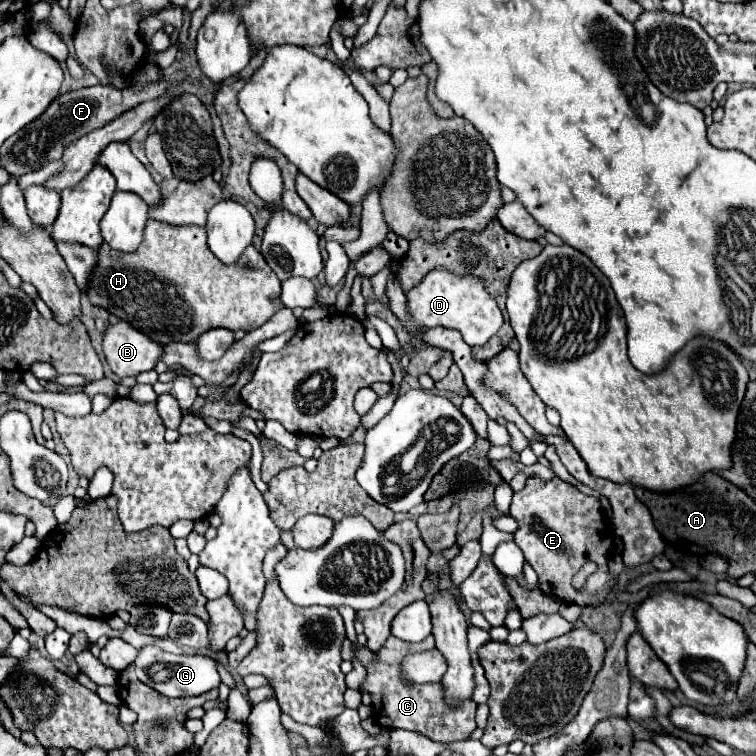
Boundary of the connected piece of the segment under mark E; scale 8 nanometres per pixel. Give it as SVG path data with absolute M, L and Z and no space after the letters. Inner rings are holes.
M529 478L527 486L521 492L513 494L509 514L519 522L515 544L523 550L525 560L537 572L541 590L545 594L555 596L561 602L579 606L601 604L603 600L609 600L611 588L617 584L607 574L607 556L613 547L614 535L605 524L597 498L585 496L575 486L559 478L549 482L543 482L541 478ZM587 560L599 564L599 578L589 580L581 590L573 590L571 578Z

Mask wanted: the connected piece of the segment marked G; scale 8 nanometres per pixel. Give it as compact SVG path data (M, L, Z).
M145 646L135 658L135 664L137 664L137 678L167 698L201 696L213 688L219 688L221 684L217 662L211 656L203 654L169 654L157 646Z

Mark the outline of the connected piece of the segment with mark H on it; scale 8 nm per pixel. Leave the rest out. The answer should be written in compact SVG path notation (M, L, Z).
M149 220L139 250L117 252L103 242L97 254L97 264L93 266L85 292L89 302L107 310L119 320L129 322L133 328L139 328L139 332L147 334L153 342L159 344L197 340L211 328L227 328L233 332L241 328L253 330L265 324L277 312L277 308L283 306L279 300L281 282L277 280L275 272L269 268L261 252L249 246L245 250L245 256L241 256L237 264L221 264L213 256L213 252L209 252L205 228L199 226L169 226L159 220Z

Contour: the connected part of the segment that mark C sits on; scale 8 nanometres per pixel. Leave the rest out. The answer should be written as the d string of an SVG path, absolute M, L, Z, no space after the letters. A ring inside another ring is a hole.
M391 636L385 646L377 652L377 660L367 666L367 680L361 686L361 690L367 690L373 696L373 718L379 726L383 728L405 728L419 732L435 742L457 742L457 740L467 740L475 726L475 710L477 704L473 700L463 700L455 708L447 704L445 698L445 688L443 684L409 684L403 680L401 672L401 662L407 654L417 654L431 650L431 638L409 644L401 642L399 638Z

